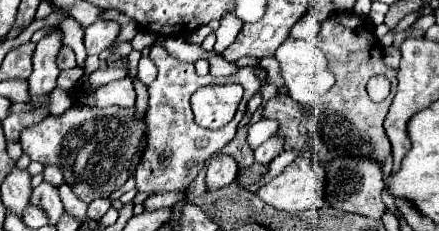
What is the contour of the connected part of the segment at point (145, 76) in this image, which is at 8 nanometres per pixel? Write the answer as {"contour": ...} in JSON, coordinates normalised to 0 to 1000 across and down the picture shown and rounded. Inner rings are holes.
{"contour":[[[323,247],[314,273],[314,333],[328,368],[342,368],[360,325],[360,290],[346,273],[342,247]]]}

